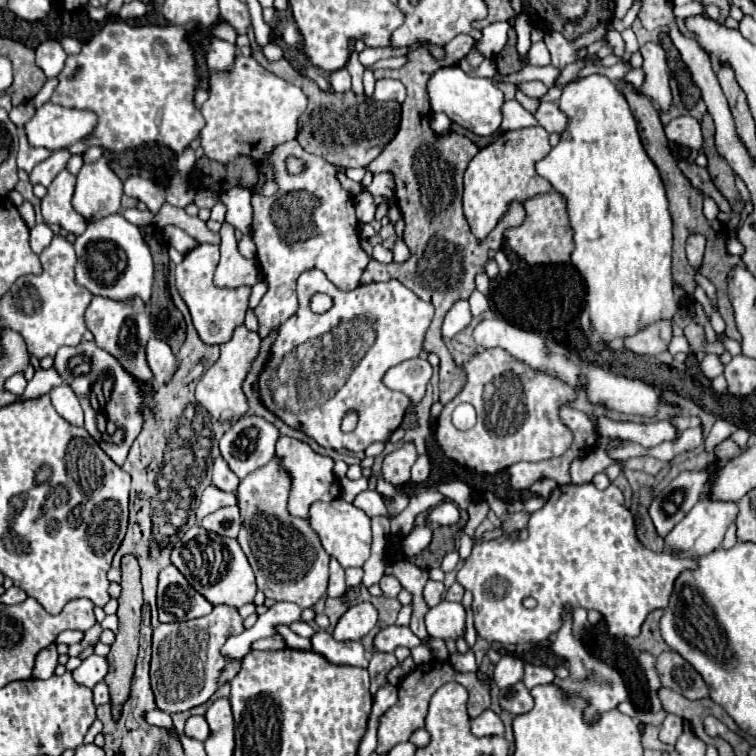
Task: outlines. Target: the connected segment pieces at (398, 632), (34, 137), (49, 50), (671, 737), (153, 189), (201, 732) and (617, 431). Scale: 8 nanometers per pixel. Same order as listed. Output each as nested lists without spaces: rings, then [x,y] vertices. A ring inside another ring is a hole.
[[[389,626],[375,636],[375,650],[379,652],[393,652],[399,646],[415,648],[419,644],[423,642],[411,632],[409,626]]]
[[[47,102],[25,126],[25,134],[31,146],[57,150],[83,140],[95,130],[95,126],[97,126],[95,112],[63,108]]]
[[[47,40],[43,44],[39,44],[37,48],[37,66],[45,72],[47,78],[55,78],[67,60],[67,52],[63,50],[63,46],[57,40]]]
[[[667,714],[667,718],[663,720],[663,724],[661,724],[661,732],[659,732],[659,738],[661,738],[661,742],[665,742],[665,744],[675,744],[677,742],[677,738],[681,736],[681,732],[683,732],[683,720],[679,718],[679,716],[675,716],[675,714]]]
[[[129,176],[125,180],[125,194],[133,196],[133,198],[137,198],[141,202],[145,202],[147,208],[153,214],[157,214],[159,208],[165,204],[165,190],[163,190],[163,186],[159,186],[153,180],[139,178],[139,176]]]
[[[191,716],[187,720],[187,724],[185,724],[185,734],[189,738],[195,738],[195,740],[205,742],[207,736],[209,736],[209,726],[207,726],[205,716]]]
[[[607,418],[597,420],[597,430],[603,436],[623,438],[631,442],[639,442],[641,446],[657,446],[665,440],[673,440],[677,428],[669,422],[653,422],[653,424],[633,424],[633,422],[611,422]],[[605,420],[605,422],[603,422]]]

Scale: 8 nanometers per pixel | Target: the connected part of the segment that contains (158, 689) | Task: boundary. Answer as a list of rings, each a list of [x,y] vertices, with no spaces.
[[[215,606],[209,616],[159,624],[153,632],[153,658],[151,658],[151,684],[157,700],[157,708],[163,712],[185,712],[199,704],[205,704],[211,694],[221,686],[217,676],[225,672],[225,682],[229,682],[239,672],[237,664],[225,664],[221,656],[221,646],[233,634],[243,632],[243,618],[237,608]]]

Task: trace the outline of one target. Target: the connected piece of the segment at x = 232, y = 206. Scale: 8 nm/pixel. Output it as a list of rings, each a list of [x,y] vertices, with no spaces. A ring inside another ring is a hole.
[[[231,188],[229,192],[223,192],[219,200],[225,204],[227,214],[225,220],[233,224],[241,232],[249,232],[251,224],[251,190],[247,188]]]

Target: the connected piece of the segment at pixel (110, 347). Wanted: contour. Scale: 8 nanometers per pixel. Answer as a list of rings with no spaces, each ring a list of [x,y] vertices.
[[[95,296],[91,304],[85,310],[85,324],[95,336],[95,344],[115,356],[119,364],[135,378],[135,382],[147,386],[147,392],[155,396],[155,386],[153,386],[153,372],[145,360],[145,346],[154,334],[153,323],[148,305],[141,304],[141,300],[131,300],[129,304],[121,304],[109,298]]]

